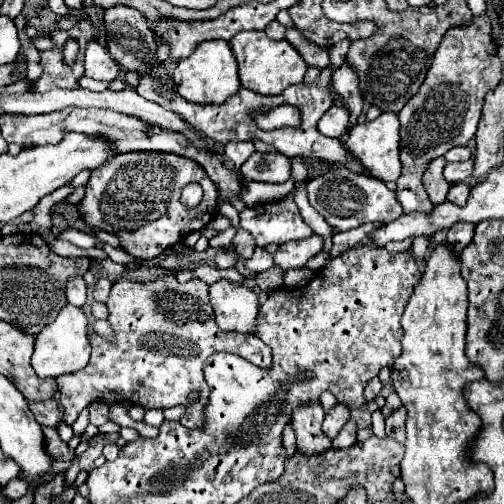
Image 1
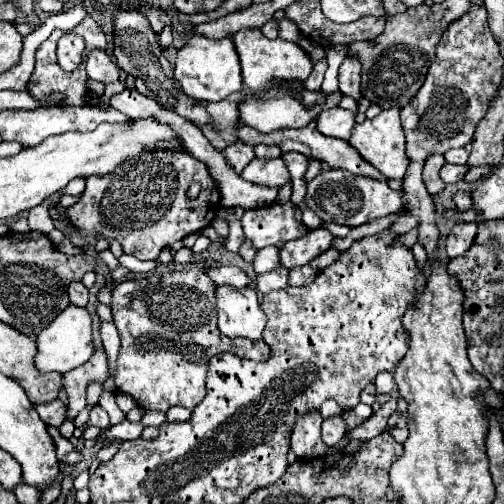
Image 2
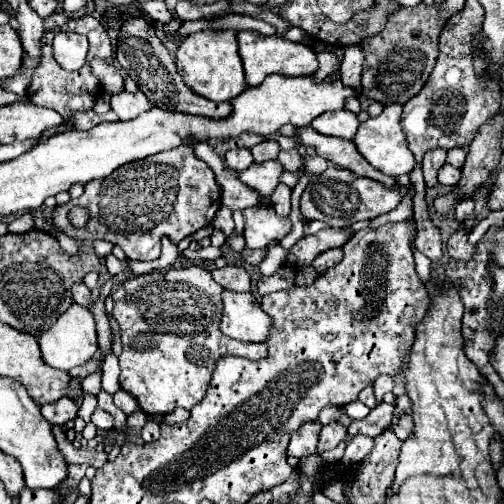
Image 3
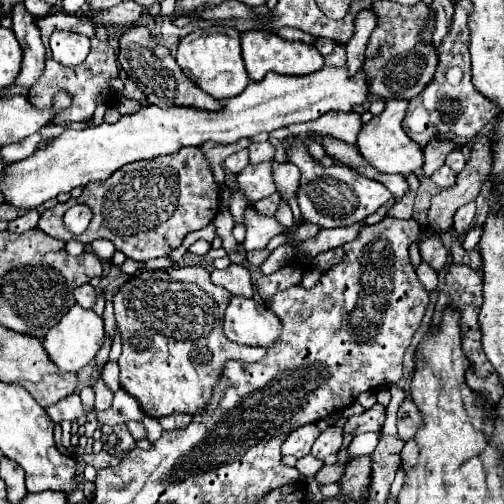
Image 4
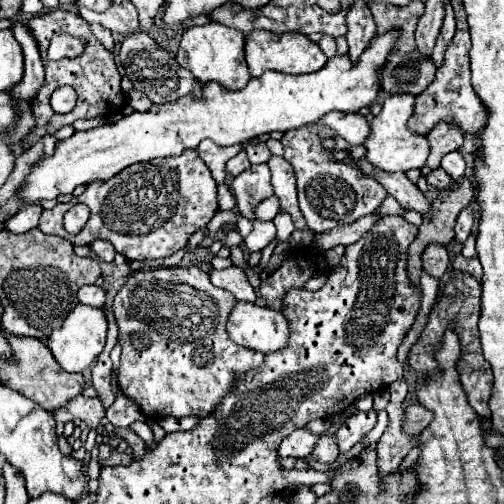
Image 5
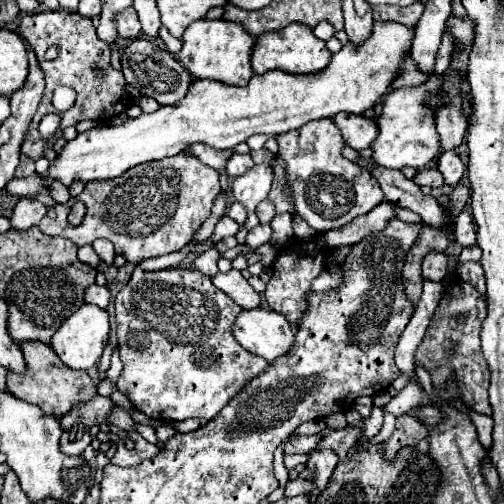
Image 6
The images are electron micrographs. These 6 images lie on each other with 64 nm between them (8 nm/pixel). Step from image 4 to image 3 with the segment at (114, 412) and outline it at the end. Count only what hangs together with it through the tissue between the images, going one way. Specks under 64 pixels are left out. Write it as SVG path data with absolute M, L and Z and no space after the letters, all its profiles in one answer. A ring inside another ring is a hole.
M118 390L118 392L114 394L114 404L116 404L126 416L134 414L136 408L140 408L140 406L138 406L138 400L136 400L132 394L128 394L126 390ZM96 408L94 414L92 414L92 422L96 424L96 428L106 430L106 428L114 426L114 416L108 414L108 412L104 412L104 410L100 410L100 408Z

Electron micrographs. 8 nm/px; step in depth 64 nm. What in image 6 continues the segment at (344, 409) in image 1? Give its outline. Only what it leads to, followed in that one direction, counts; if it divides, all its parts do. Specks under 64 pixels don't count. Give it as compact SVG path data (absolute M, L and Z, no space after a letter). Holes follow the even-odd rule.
M316 450L310 454L310 460L306 462L306 470L312 474L312 484L318 490L324 490L328 486L328 480L338 464L338 458L332 450Z

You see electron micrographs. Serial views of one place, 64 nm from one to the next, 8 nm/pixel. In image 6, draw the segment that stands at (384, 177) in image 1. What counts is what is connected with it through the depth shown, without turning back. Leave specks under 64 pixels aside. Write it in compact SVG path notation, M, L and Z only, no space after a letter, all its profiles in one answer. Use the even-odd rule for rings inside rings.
M432 72L422 86L392 90L386 96L384 110L376 120L380 134L372 144L372 152L374 152L372 160L378 166L396 168L396 170L400 170L402 166L414 166L420 170L432 164L436 156L440 156L440 136L436 132L434 112L432 108L426 106L426 102L440 90L440 86L442 86L442 74Z

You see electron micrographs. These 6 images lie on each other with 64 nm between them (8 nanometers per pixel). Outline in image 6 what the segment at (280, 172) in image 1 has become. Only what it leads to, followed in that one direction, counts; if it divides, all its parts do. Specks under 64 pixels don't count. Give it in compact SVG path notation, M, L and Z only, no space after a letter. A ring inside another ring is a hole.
M270 164L252 166L244 176L234 178L232 196L234 196L234 200L238 200L240 204L244 204L248 208L248 220L244 222L246 230L250 230L252 226L258 224L254 208L258 206L258 202L262 202L266 198L266 194L270 192L270 186L272 186Z

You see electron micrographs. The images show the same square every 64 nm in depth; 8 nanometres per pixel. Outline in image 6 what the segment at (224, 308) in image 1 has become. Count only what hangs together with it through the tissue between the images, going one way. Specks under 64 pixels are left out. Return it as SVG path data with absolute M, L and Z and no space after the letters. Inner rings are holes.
M270 308L244 310L234 324L234 336L248 352L262 356L268 364L290 354L296 342L296 330Z

